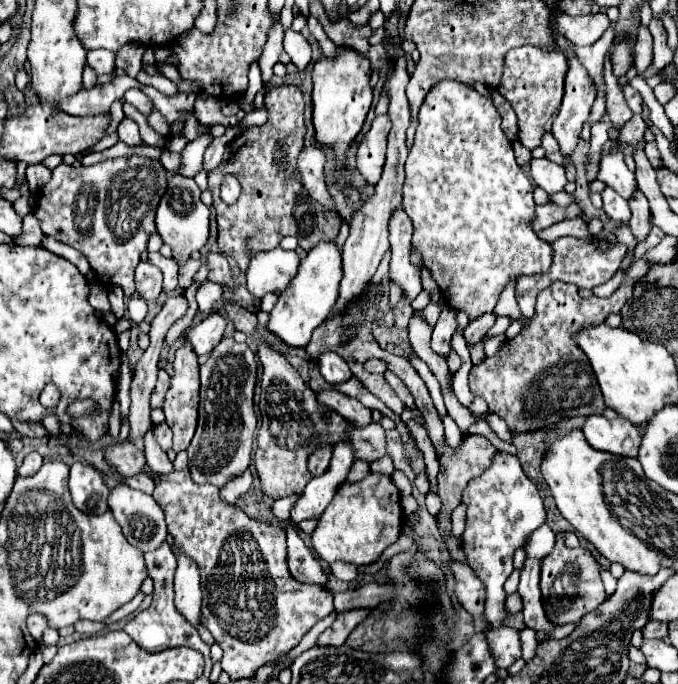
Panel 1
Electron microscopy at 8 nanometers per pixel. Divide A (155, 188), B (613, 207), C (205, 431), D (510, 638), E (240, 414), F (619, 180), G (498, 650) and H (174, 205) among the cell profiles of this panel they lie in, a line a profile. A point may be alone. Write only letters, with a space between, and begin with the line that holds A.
A
B
C E
D G
F
H

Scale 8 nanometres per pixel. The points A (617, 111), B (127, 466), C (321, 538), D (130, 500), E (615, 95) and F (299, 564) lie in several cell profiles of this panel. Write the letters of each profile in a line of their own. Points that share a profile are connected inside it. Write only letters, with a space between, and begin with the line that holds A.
A E
B
C
D
F

